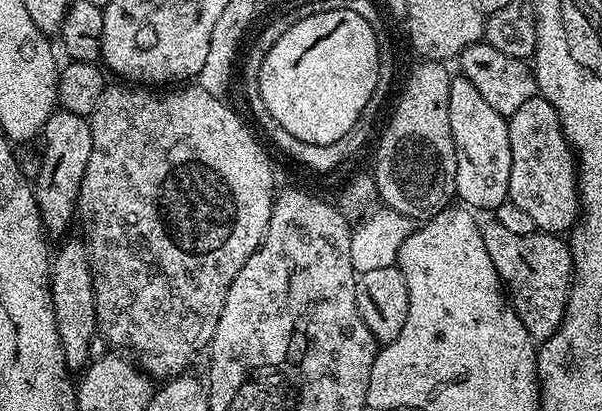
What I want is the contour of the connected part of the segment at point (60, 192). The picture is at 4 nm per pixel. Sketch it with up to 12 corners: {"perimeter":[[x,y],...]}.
{"perimeter":[[54,109],[33,195],[66,237],[91,156],[88,117]]}

